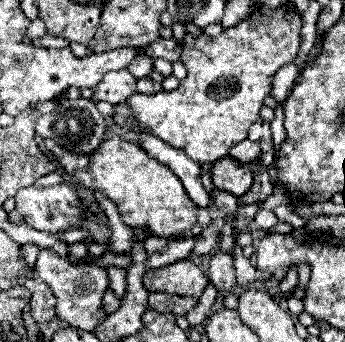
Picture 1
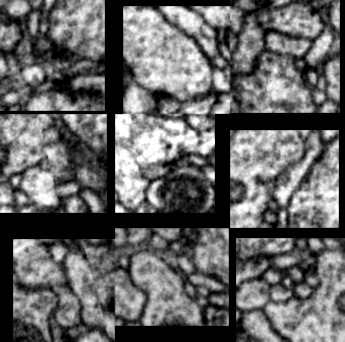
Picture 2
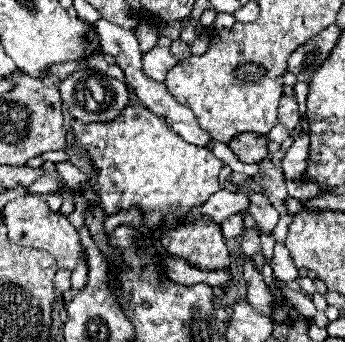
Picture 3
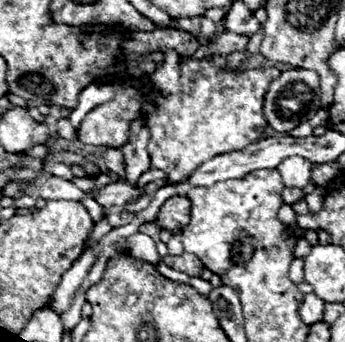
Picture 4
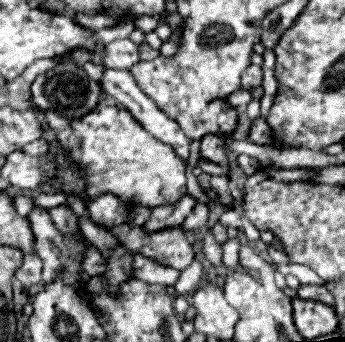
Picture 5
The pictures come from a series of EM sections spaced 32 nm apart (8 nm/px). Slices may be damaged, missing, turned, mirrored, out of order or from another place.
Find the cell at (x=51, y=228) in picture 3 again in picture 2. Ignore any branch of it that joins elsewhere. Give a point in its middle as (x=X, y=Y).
(x=30, y=257)

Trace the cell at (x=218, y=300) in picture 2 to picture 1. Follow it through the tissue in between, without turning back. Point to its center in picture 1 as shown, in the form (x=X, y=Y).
(x=338, y=339)

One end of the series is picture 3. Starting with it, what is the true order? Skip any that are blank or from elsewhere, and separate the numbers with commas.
3, 4, 5, 2, 1

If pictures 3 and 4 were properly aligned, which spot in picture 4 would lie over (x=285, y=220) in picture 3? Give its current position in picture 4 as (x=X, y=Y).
(x=95, y=210)

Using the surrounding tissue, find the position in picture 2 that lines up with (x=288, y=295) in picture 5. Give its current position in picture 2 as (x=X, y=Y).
(x=198, y=304)

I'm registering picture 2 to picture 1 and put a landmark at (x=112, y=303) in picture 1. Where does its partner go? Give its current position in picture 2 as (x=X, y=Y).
(x=230, y=44)

